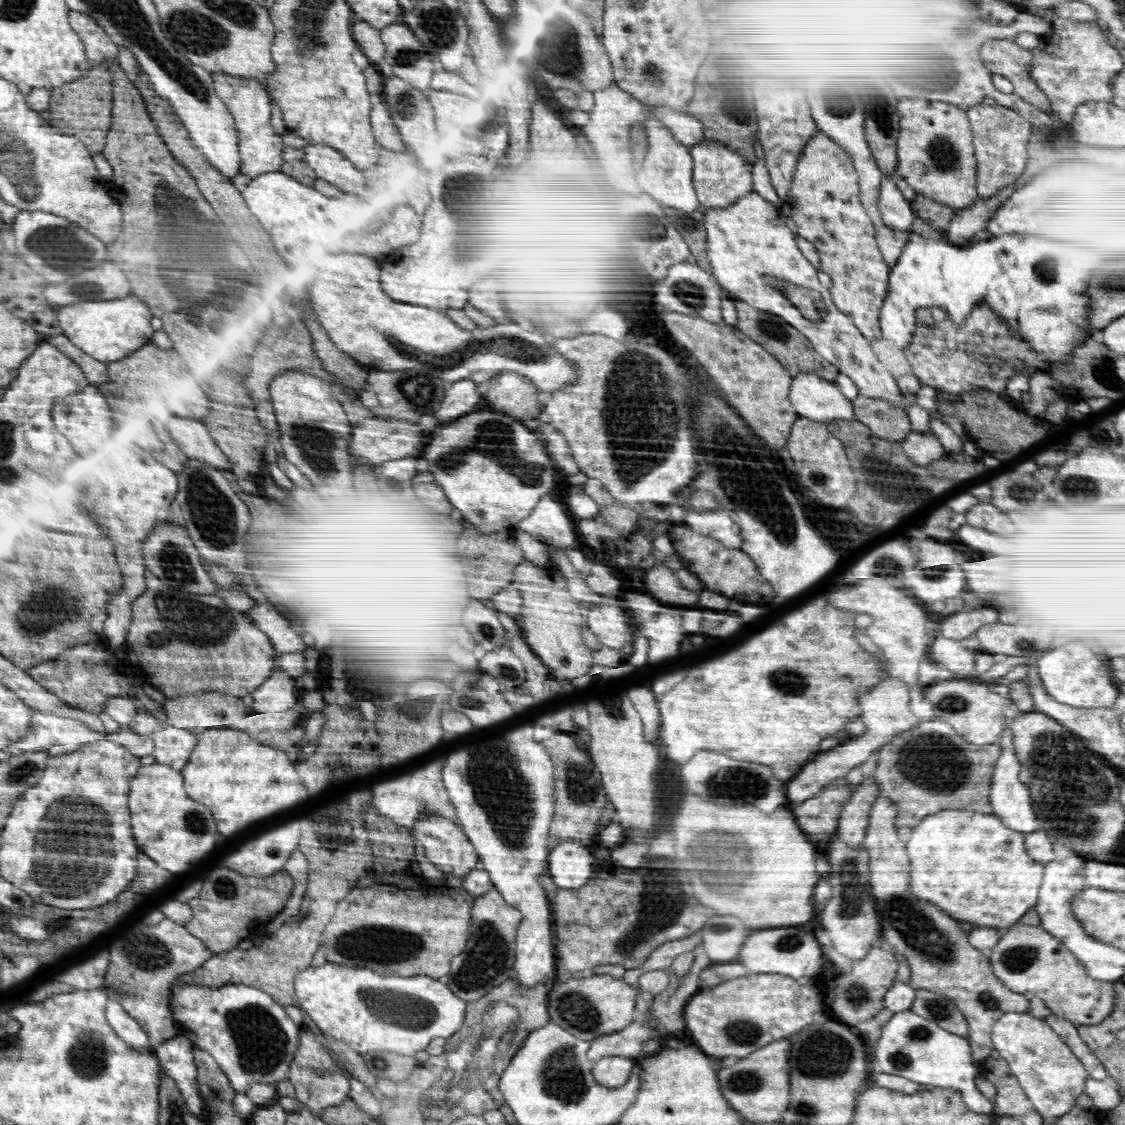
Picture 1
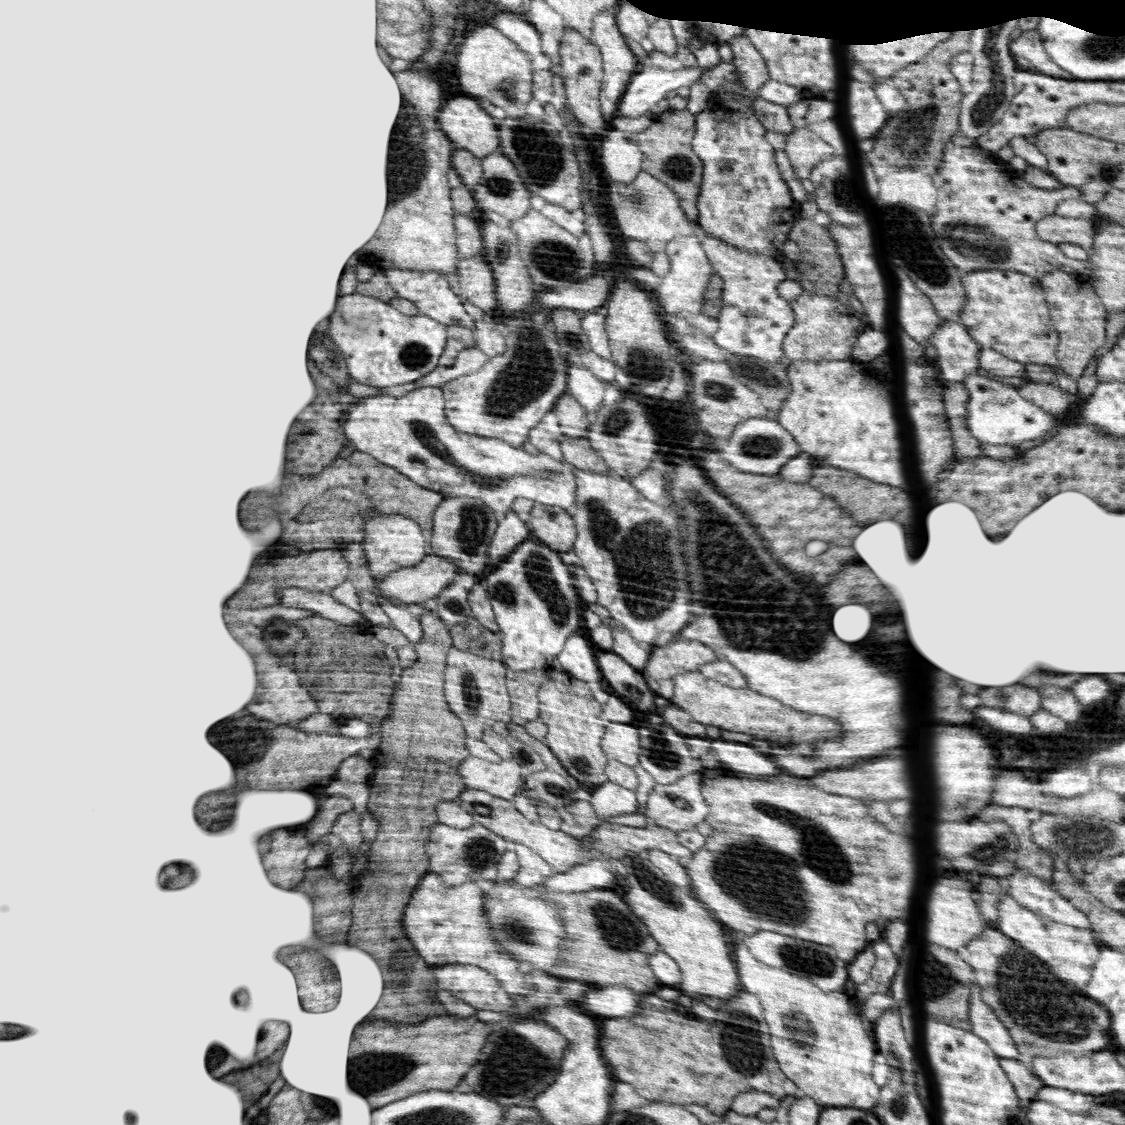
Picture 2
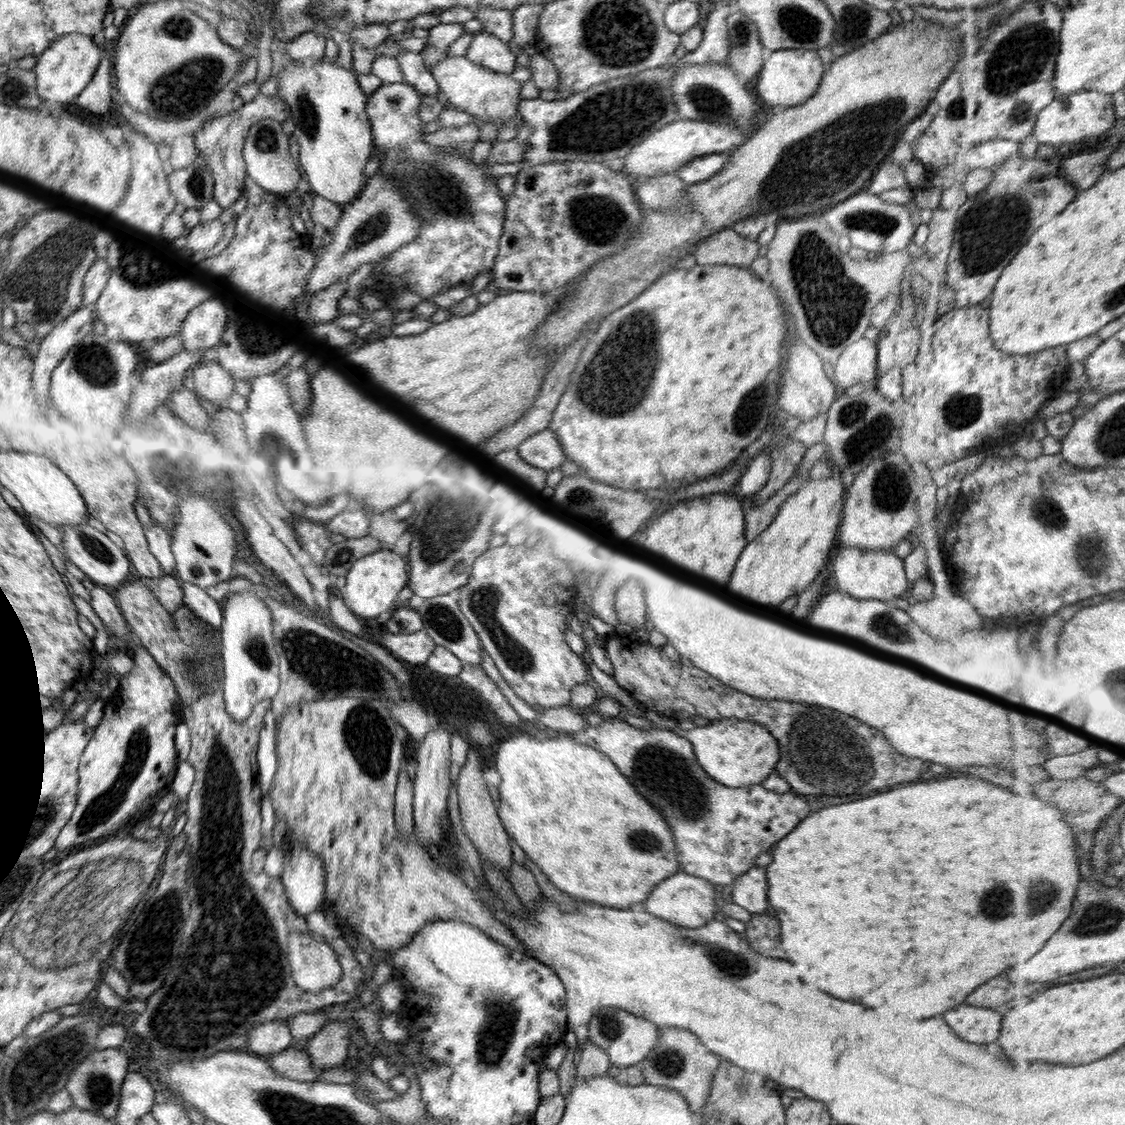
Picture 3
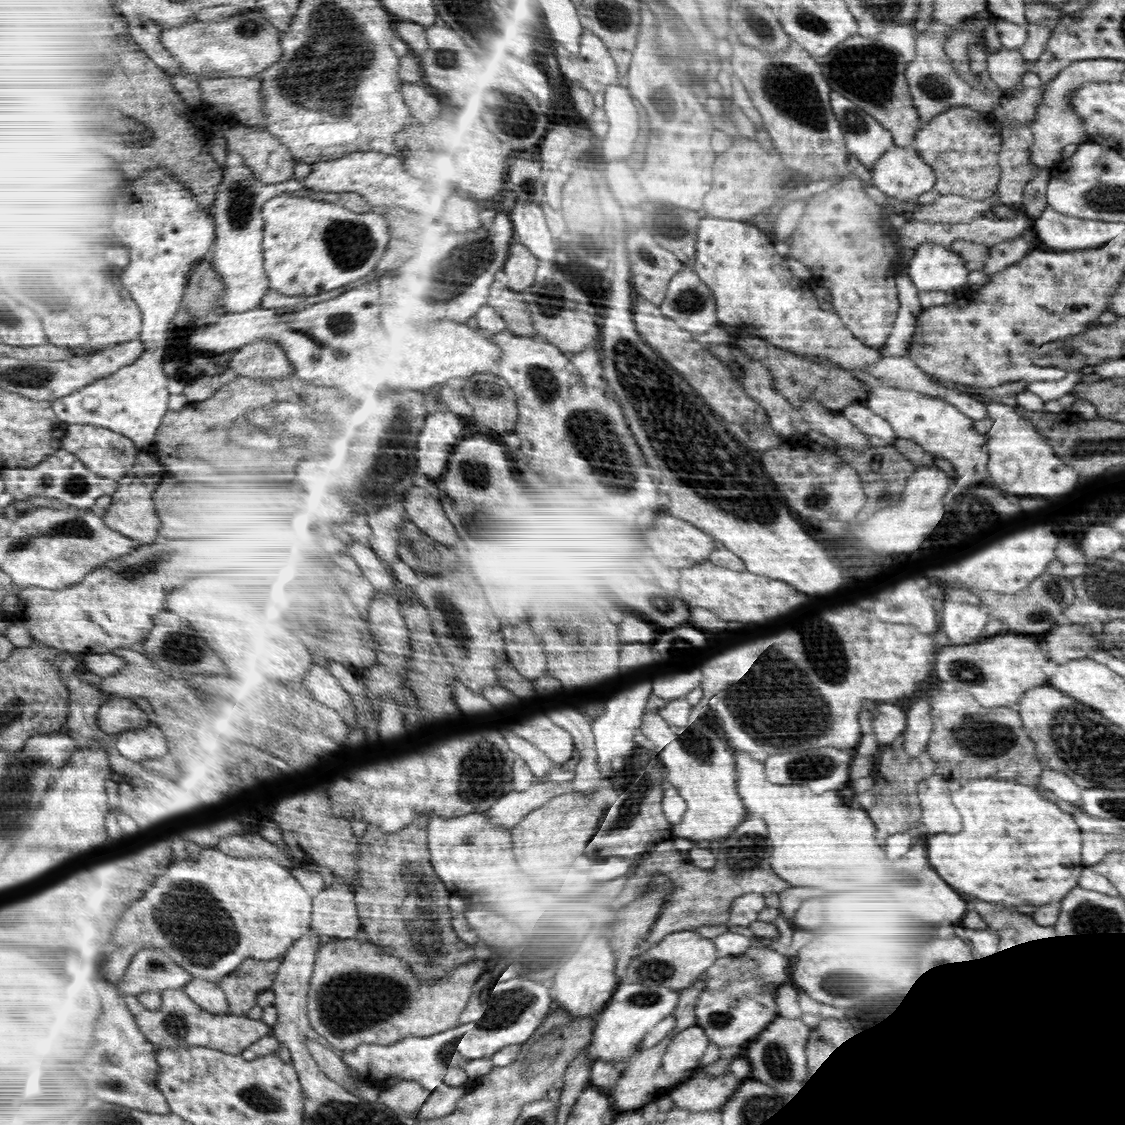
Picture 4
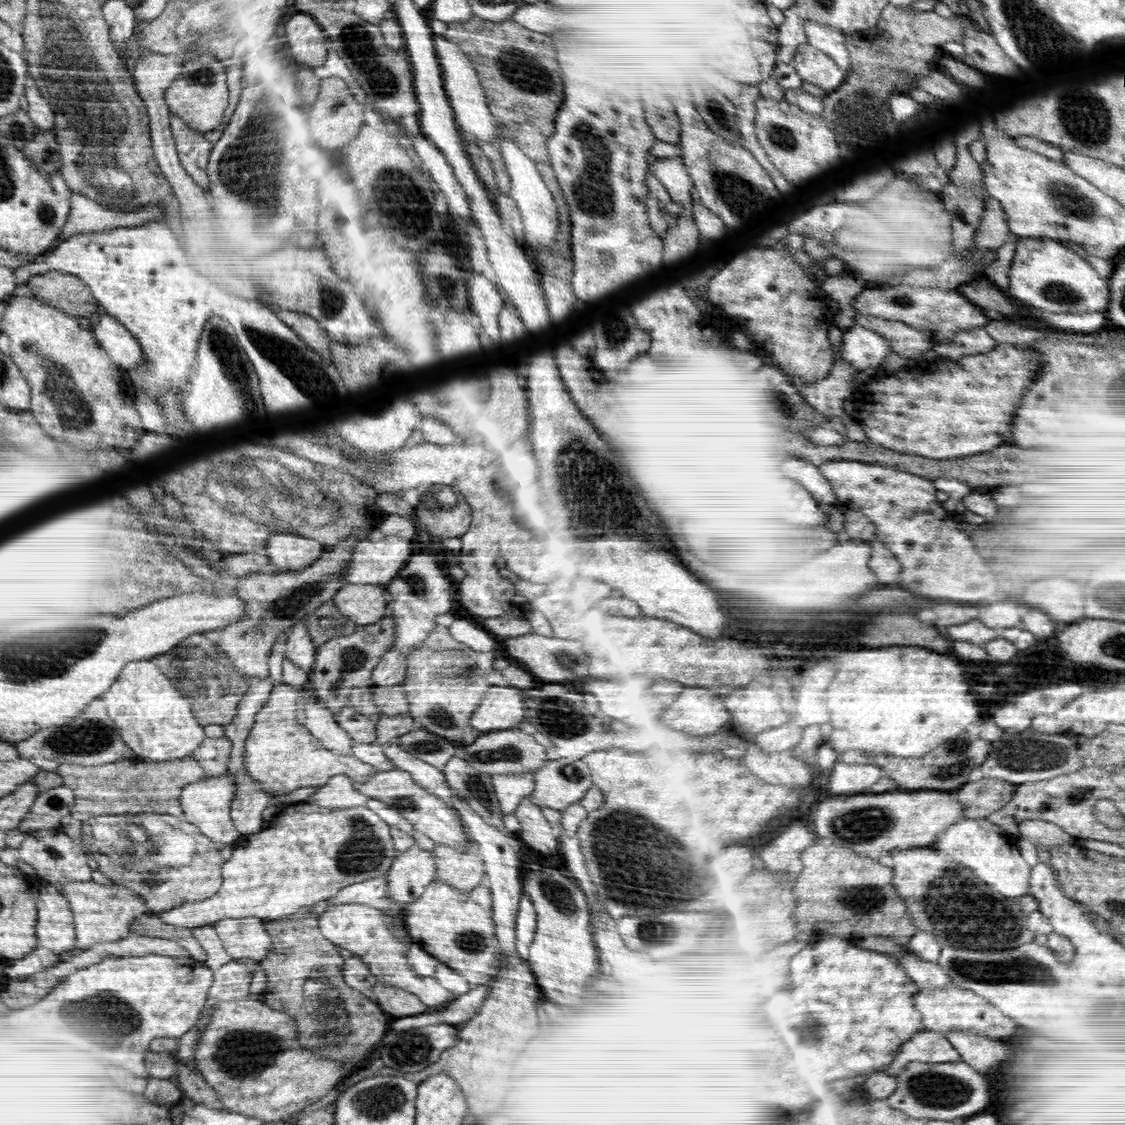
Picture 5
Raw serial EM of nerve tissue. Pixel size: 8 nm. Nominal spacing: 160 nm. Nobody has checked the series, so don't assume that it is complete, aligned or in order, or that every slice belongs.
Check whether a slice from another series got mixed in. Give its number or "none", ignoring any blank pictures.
3

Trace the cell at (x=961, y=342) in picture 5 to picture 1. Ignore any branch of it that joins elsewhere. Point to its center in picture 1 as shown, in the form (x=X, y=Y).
(x=937, y=155)

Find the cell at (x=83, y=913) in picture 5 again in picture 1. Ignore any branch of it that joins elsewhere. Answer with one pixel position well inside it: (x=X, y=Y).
(x=258, y=795)

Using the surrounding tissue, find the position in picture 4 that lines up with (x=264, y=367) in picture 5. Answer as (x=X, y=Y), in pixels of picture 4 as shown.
(x=285, y=247)

